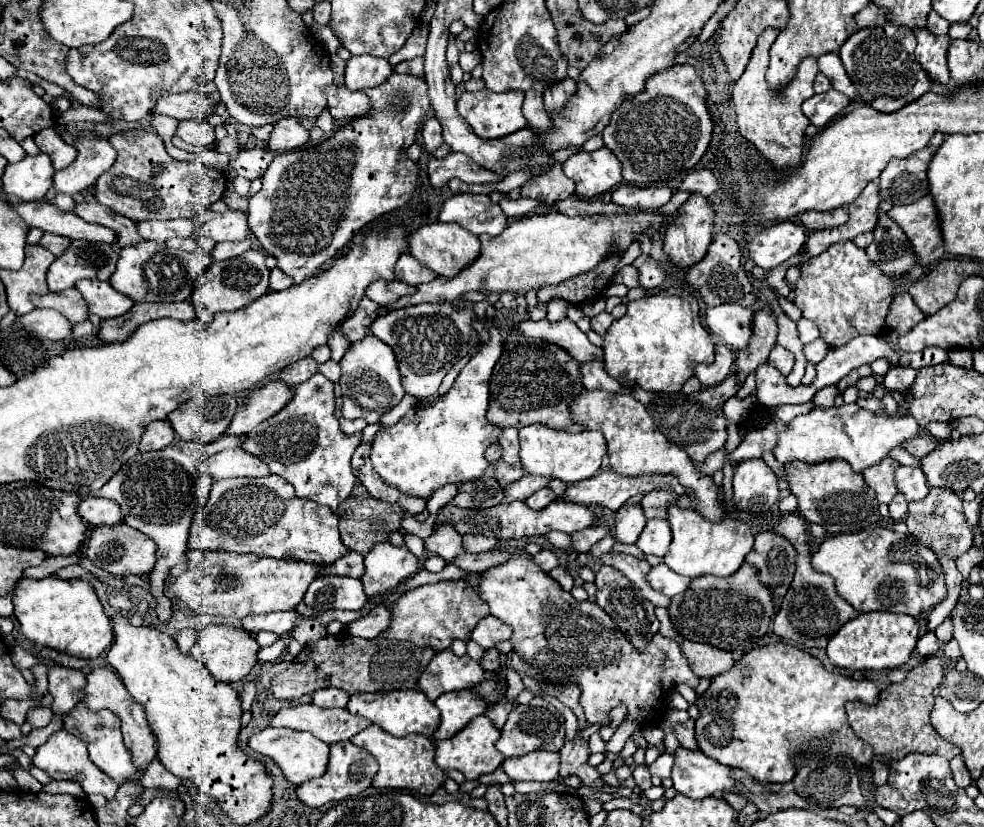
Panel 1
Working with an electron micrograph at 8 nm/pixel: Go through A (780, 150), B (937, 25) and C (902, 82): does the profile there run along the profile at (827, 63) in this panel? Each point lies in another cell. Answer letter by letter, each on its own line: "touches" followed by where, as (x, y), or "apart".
A: touches (817, 65)
B: apart
C: touches (847, 74)

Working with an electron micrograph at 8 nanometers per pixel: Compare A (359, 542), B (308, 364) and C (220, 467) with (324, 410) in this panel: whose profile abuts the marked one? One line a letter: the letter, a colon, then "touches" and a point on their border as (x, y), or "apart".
A: touches (348, 497)
B: touches (305, 380)
C: touches (256, 457)

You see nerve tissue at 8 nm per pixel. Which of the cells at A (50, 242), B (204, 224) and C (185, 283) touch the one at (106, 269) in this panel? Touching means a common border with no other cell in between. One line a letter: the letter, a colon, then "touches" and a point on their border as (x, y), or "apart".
A: touches (65, 250)
B: apart
C: touches (115, 265)

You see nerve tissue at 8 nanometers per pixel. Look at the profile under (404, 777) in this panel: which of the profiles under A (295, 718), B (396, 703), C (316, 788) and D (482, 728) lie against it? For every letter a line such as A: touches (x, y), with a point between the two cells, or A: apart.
A: touches (360, 731)
B: touches (404, 735)
C: touches (371, 755)
D: touches (434, 760)

